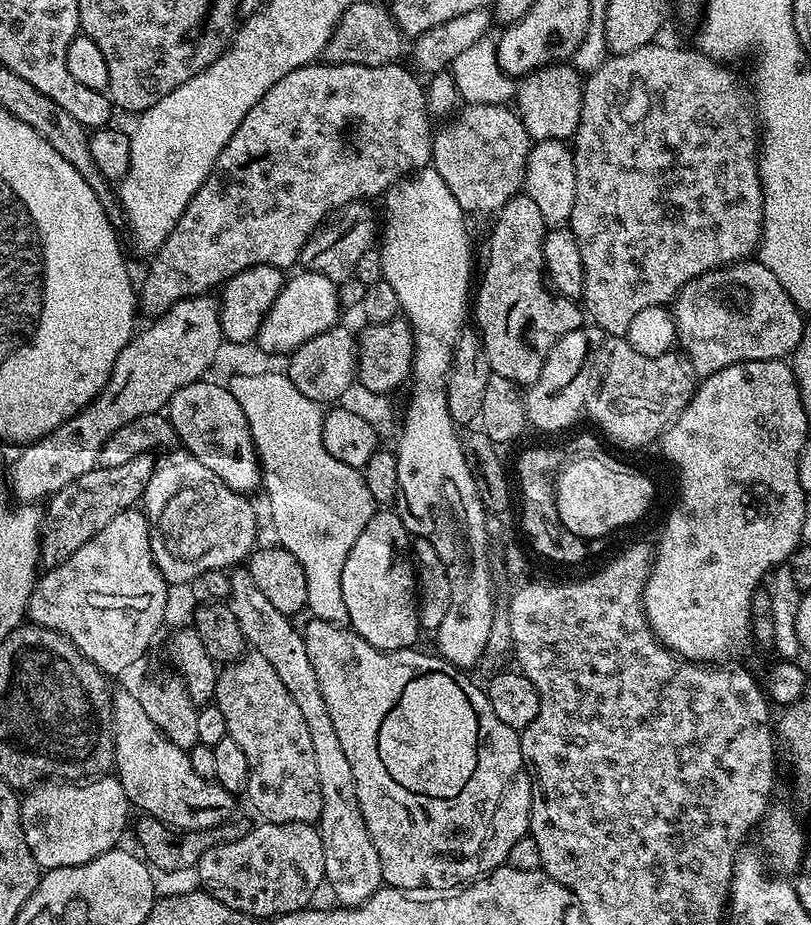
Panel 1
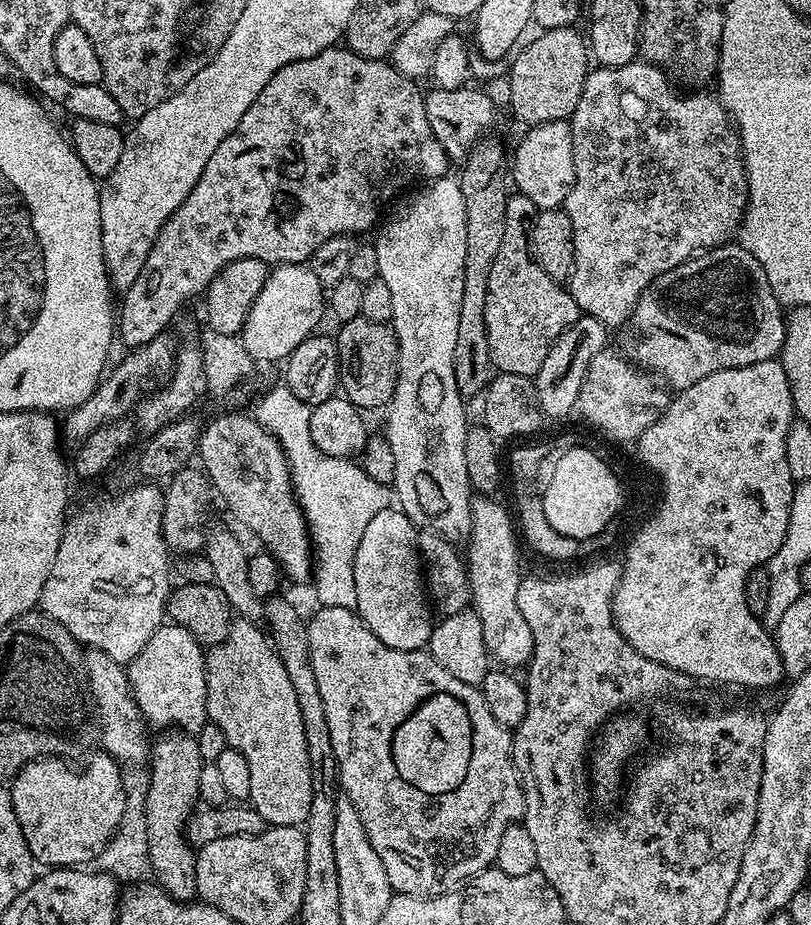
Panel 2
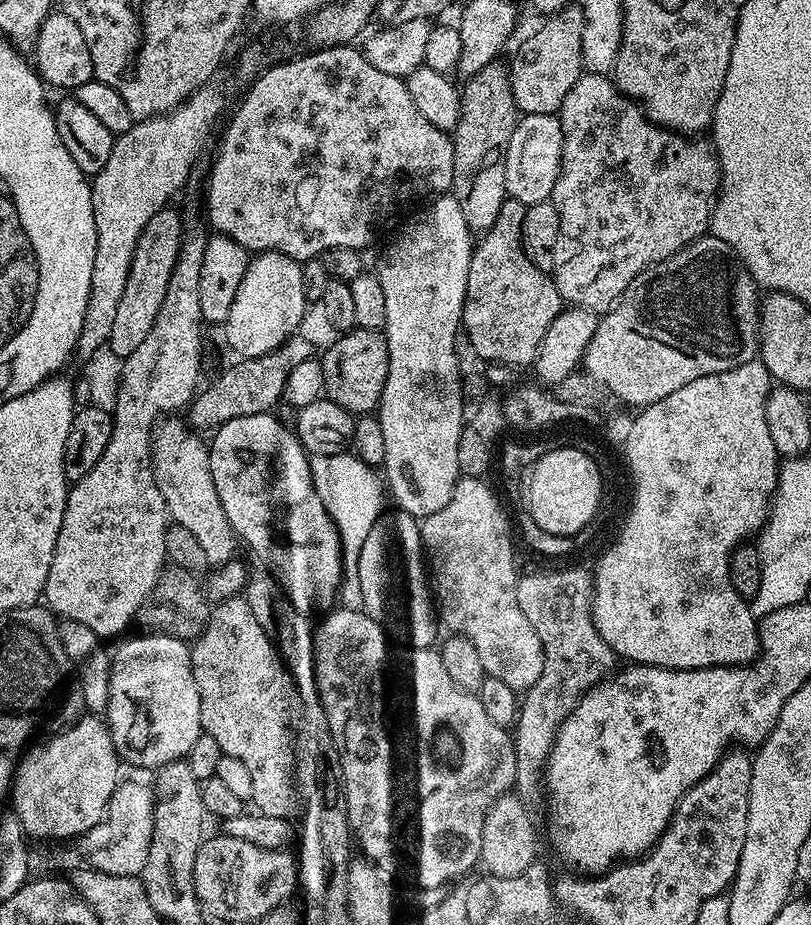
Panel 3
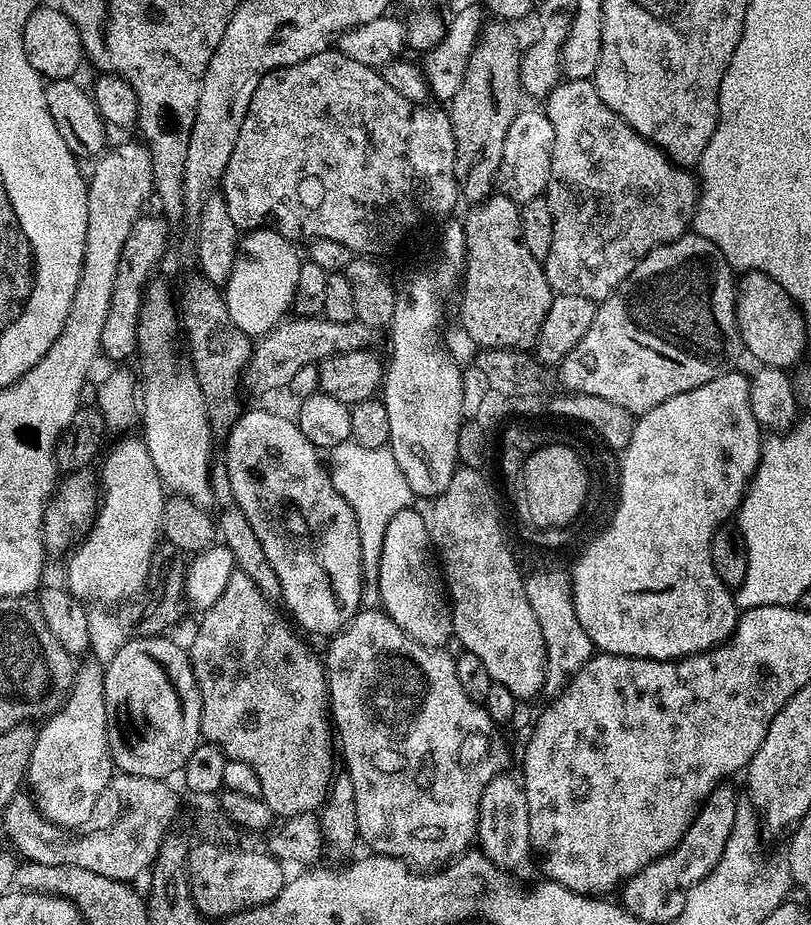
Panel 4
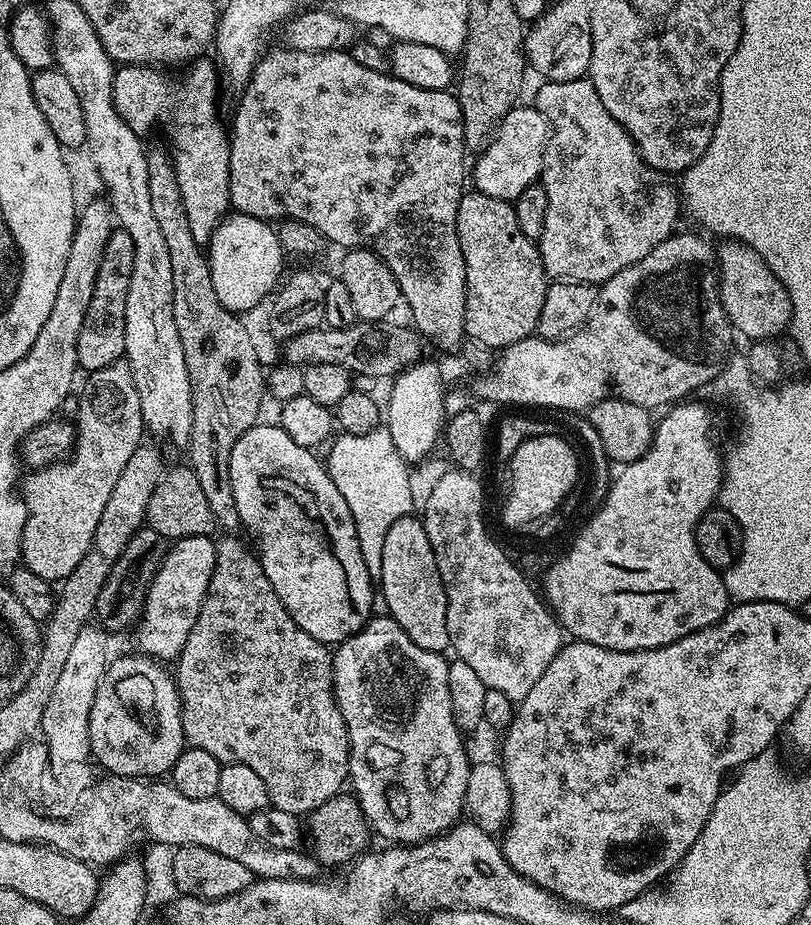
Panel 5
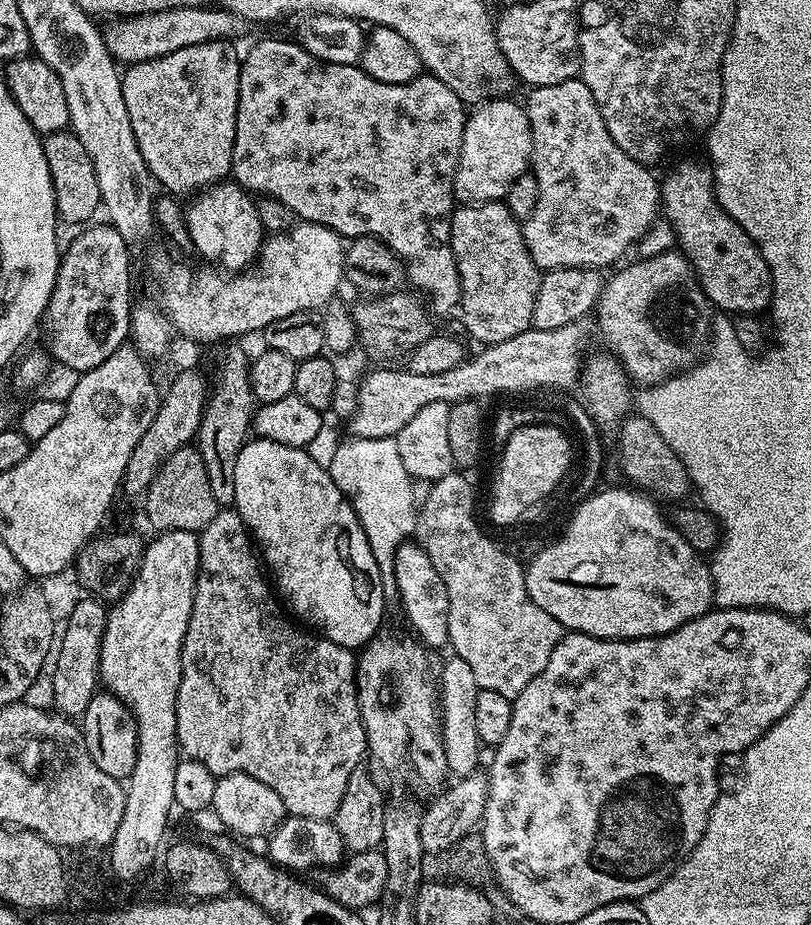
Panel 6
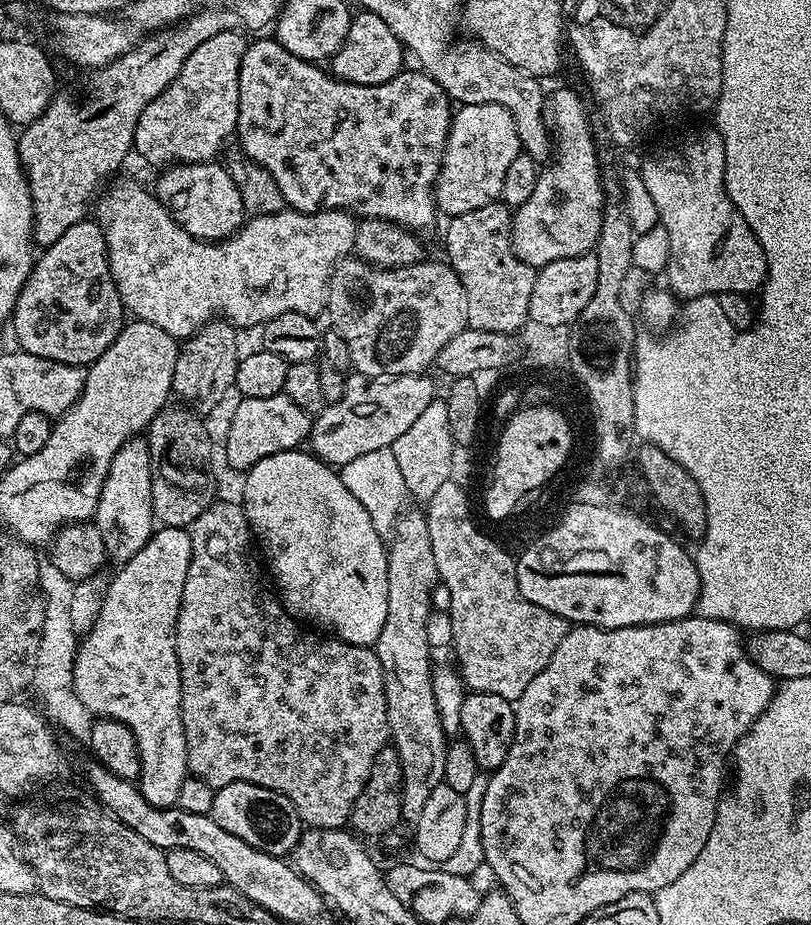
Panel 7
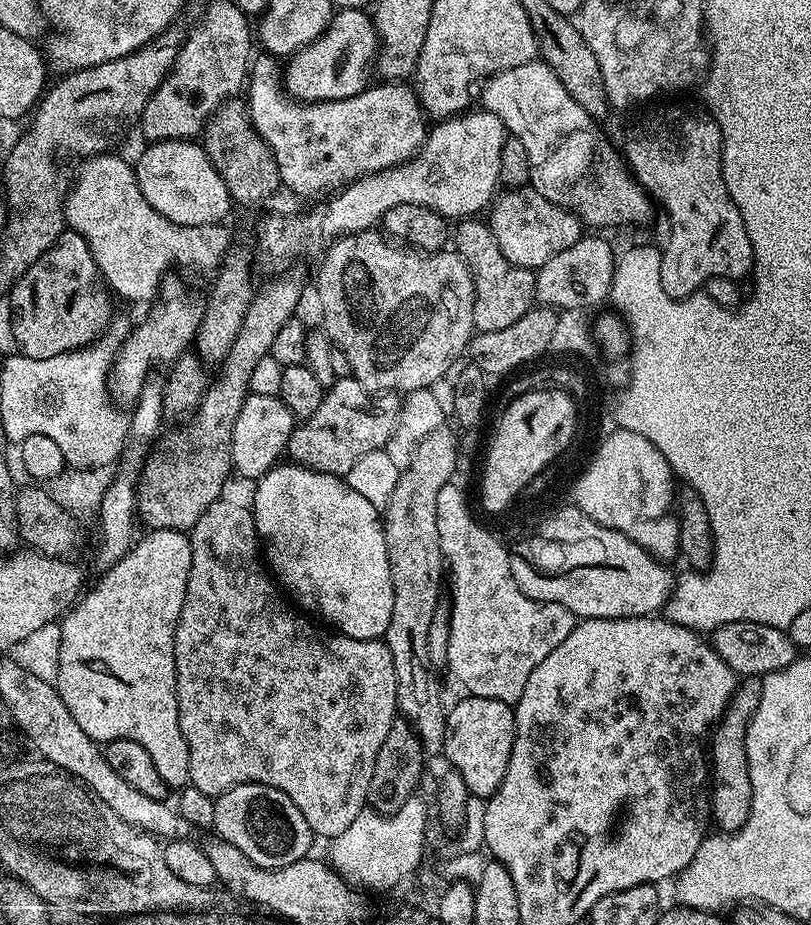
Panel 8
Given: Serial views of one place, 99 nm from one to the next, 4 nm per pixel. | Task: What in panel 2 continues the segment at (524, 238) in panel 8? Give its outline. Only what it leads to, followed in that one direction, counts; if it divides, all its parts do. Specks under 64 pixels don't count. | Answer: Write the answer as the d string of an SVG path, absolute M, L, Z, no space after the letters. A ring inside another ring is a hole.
M640 58L617 68L596 66L589 71L582 86L582 98L578 98L578 106L570 121L574 146L574 182L562 207L570 218L570 226L574 230L574 262L566 287L574 302L578 302L583 315L598 318L598 322L602 322L610 330L616 330L631 321L638 298L642 298L642 294L648 289L650 282L654 282L654 278L666 274L666 270L674 270L674 266L708 251L709 248L718 248L722 244L729 243L737 235L740 220L744 217L748 205L744 156L740 153L740 135L736 133L732 117L715 95L707 96L704 90L692 90L689 96L683 96L675 87L679 88L668 73Z

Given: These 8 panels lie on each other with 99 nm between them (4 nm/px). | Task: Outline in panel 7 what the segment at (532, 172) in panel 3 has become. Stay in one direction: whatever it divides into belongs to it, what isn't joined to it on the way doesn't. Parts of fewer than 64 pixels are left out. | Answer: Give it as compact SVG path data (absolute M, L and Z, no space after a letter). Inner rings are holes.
M462 104L452 113L452 125L444 147L444 161L434 185L436 207L445 217L451 218L458 214L466 214L470 210L478 210L478 206L494 204L500 200L502 182L506 178L506 170L522 149L518 130L510 110L497 104Z

